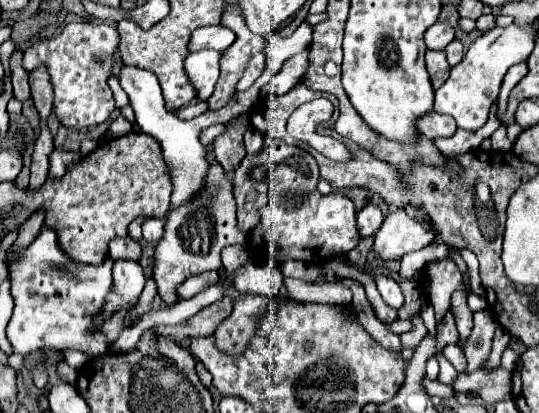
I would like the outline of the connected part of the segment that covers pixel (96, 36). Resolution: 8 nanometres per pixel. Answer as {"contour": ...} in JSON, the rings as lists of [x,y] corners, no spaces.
{"contour":[[[82,21],[68,23],[54,39],[42,39],[32,43],[24,51],[24,69],[32,71],[38,65],[46,65],[54,83],[54,107],[58,121],[64,127],[92,127],[104,123],[114,107],[114,95],[108,85],[114,69],[114,53],[118,49],[120,35],[114,25]]]}

